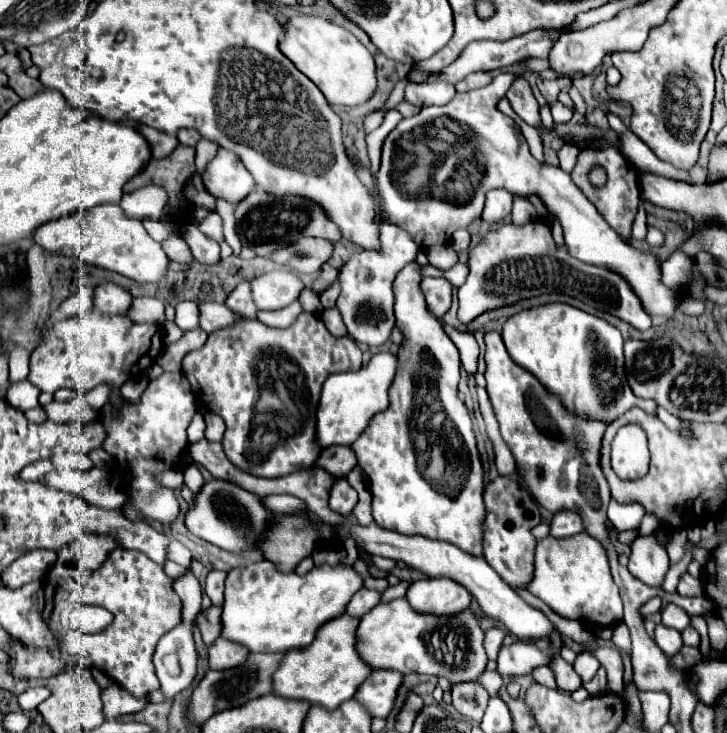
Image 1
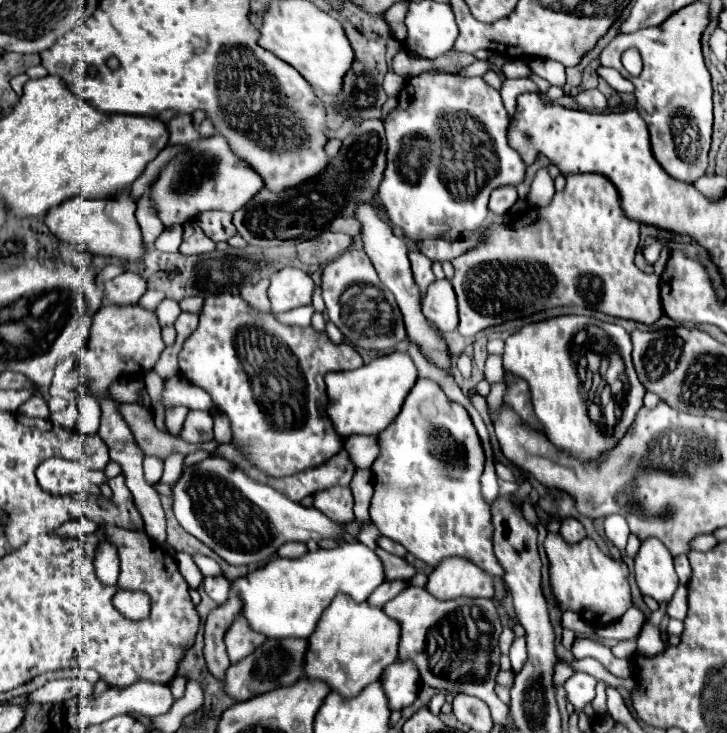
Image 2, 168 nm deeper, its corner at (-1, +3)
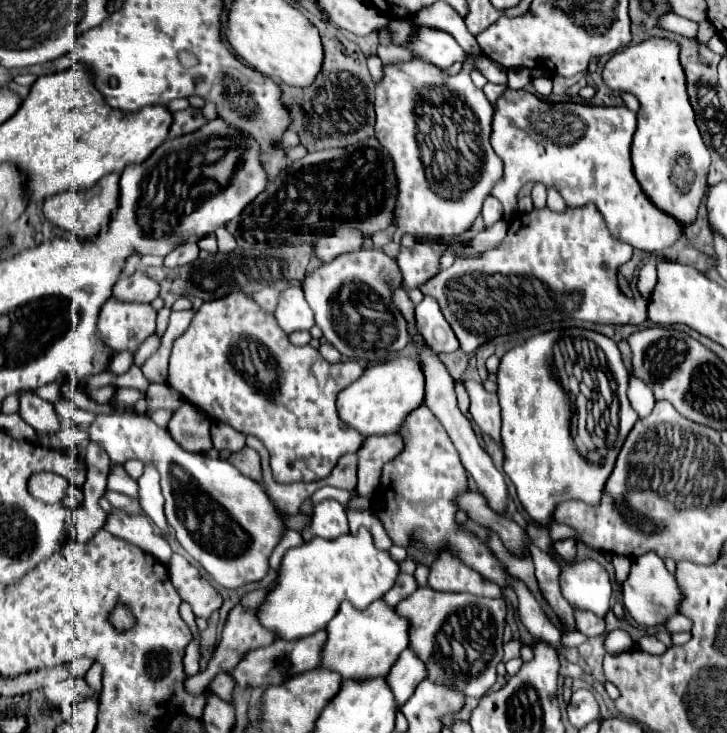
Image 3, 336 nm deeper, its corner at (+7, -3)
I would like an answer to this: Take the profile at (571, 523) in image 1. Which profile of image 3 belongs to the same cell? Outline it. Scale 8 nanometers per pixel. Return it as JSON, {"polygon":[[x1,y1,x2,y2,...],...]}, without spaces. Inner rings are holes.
{"polygon":[[574,538,558,540,558,542,554,542,554,550,556,550,566,562,572,562,572,560,576,558,576,540,574,540]]}

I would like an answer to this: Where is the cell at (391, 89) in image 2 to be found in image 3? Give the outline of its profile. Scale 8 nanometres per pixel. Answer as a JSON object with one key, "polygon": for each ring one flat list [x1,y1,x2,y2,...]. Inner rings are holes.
{"polygon":[[369,56,367,65,374,82,379,82,383,77,383,64,378,56]]}

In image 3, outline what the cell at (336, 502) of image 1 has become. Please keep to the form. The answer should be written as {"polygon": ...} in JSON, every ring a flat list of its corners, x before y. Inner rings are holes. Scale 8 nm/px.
{"polygon":[[322,500,314,508,312,524,306,530,304,538,310,540,314,536,334,540,342,534,348,534,348,518,346,518,346,508,338,500]]}

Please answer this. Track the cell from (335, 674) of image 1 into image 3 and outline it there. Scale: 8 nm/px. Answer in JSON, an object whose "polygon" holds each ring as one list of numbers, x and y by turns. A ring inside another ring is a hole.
{"polygon":[[342,602,340,610,326,626,326,642,320,652,322,670,330,670,342,676,342,680,368,680,388,674,390,666,396,662,400,652,408,646,408,622,400,618,384,602,372,602,366,610,356,610,350,602]]}

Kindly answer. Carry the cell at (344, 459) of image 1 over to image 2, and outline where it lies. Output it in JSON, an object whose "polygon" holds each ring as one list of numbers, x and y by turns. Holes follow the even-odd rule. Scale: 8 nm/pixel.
{"polygon":[[352,434,346,438,344,448,348,448,356,468,370,468,380,456,380,442,376,434]]}

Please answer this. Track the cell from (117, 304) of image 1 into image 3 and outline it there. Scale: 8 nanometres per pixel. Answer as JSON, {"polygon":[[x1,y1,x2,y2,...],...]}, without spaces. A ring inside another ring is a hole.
{"polygon":[[136,270,128,278,120,278,112,288,112,296,122,302,152,302,158,296,158,284,144,272]]}

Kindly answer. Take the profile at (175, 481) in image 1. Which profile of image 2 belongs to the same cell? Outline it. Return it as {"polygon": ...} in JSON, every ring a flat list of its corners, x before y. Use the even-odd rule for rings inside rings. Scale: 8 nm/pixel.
{"polygon":[[146,456,144,458,144,478,148,484,156,484,162,478,162,460,156,456]]}

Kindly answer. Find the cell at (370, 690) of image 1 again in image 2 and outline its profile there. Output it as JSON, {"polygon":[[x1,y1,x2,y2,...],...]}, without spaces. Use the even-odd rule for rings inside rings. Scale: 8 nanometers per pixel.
{"polygon":[[398,660,384,670,382,676,384,692,388,692,388,702,392,710,402,710,410,706,420,688,420,674,412,660]]}

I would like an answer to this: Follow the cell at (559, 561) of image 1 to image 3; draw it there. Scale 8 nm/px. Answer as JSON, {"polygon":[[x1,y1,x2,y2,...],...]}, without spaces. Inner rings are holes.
{"polygon":[[554,548,550,550,550,556,558,560,560,590,572,608,604,618,612,606,612,582,606,568,592,558,576,564,566,564,556,556]]}

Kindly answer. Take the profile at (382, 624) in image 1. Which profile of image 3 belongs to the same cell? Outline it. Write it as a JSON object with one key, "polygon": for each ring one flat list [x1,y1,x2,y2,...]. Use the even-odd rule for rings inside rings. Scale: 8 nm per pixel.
{"polygon":[[418,588,398,602,396,614,408,618,408,648,424,662,428,676,442,686,460,690,466,698,484,696,496,682,496,664,502,660,502,634,506,604,502,598,478,598,472,594,446,594]]}

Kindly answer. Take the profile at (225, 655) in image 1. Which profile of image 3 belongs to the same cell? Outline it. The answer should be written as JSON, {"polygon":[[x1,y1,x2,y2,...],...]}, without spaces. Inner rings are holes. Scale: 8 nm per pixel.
{"polygon":[[234,606,226,618,226,624,224,624,224,630,222,630,222,640,220,644,214,648,212,652,212,658,208,662,208,668,196,676,190,676,186,678,186,682,190,680,190,688,188,684,184,686,190,694,200,694,204,690,204,686,208,686,208,682,218,674,218,672,230,672,234,670,234,666,242,660,242,654,250,652,250,650,256,650,256,648,262,648,262,646,268,646,270,642,274,640,274,634,270,634,268,630,264,630,258,620,256,620,256,610,244,610,242,606]]}

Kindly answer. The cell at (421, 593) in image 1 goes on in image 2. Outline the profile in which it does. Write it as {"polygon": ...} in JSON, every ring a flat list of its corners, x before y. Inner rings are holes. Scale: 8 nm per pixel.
{"polygon":[[464,558,442,560,428,576,426,588,440,600,450,600,456,596,494,598,492,576]]}

